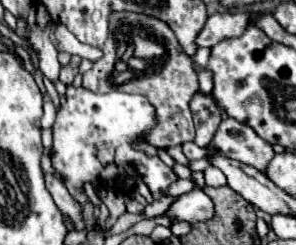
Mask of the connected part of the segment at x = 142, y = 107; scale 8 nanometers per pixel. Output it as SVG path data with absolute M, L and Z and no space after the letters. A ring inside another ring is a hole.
M68 86L54 122L52 164L58 174L64 176L70 194L74 194L82 204L88 200L82 190L84 182L100 180L102 184L120 188L124 176L130 174L142 176L152 196L160 198L162 190L176 180L176 174L160 158L148 158L130 146L130 142L140 140L140 134L150 126L154 126L154 108L140 94L122 94L118 90L112 90L110 94L90 94L86 88Z

